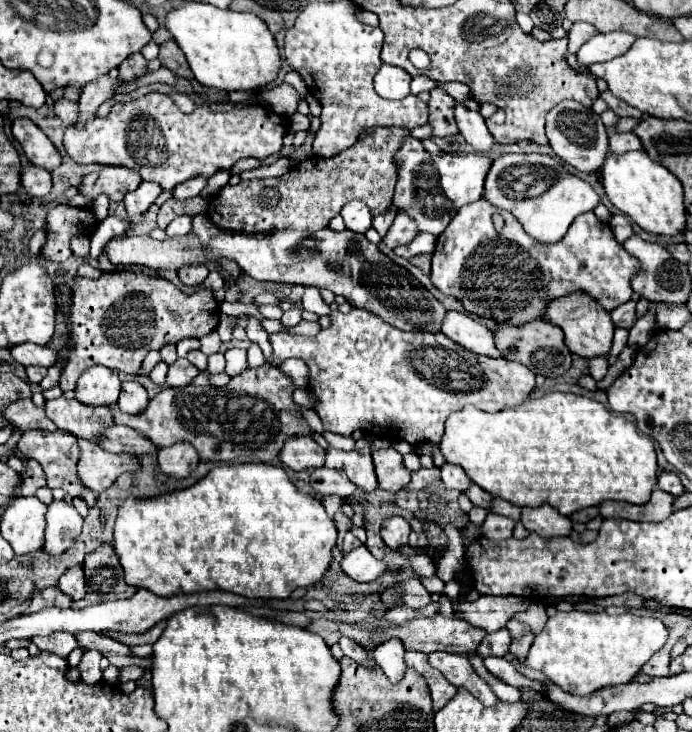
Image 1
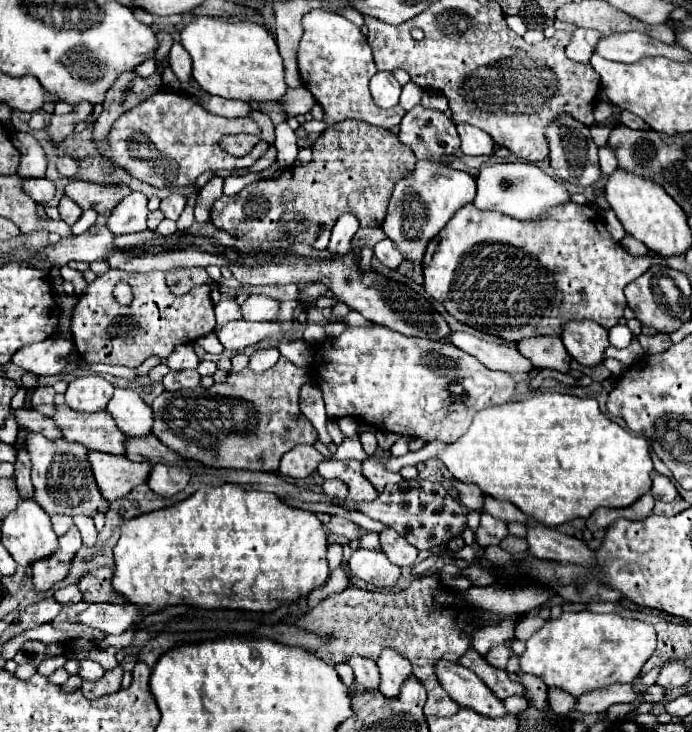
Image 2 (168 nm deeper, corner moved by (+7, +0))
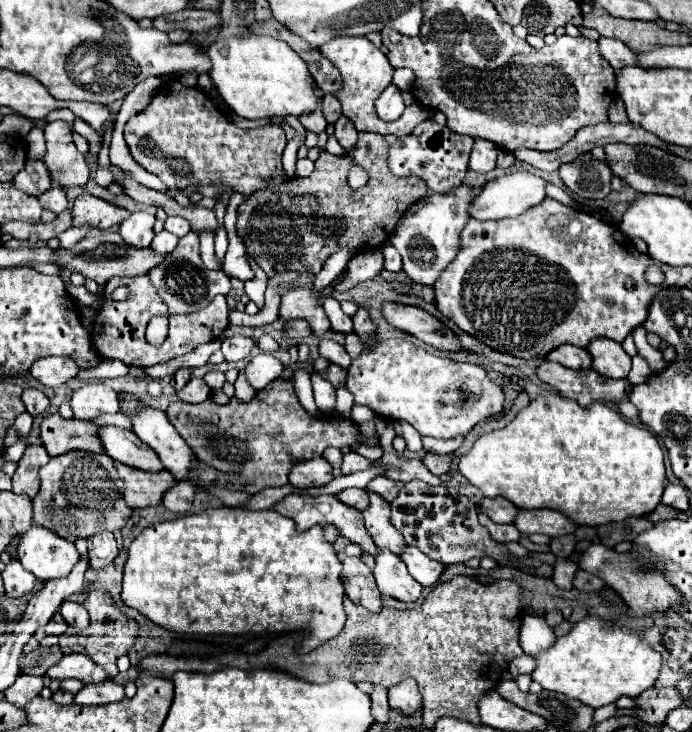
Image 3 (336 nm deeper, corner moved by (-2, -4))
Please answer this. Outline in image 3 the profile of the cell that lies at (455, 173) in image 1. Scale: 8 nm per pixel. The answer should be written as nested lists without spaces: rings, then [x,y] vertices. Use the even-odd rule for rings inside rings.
[[[462,184],[454,188],[448,194],[428,194],[426,204],[412,204],[406,214],[400,218],[398,226],[394,228],[390,242],[398,248],[402,254],[404,262],[404,272],[408,274],[410,280],[422,284],[422,286],[434,286],[436,278],[444,272],[448,262],[456,258],[460,250],[460,232],[466,226],[468,218],[468,208],[474,200],[476,192],[474,188]]]

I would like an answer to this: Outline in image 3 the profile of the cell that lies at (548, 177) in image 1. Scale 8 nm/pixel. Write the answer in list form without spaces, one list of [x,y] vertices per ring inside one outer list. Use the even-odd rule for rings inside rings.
[[[512,172],[488,182],[470,206],[470,218],[514,218],[546,198],[546,182],[530,172]]]

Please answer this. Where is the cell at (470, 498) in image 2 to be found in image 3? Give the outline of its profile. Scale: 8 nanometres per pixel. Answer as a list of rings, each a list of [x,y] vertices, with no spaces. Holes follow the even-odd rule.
[[[484,498],[480,508],[492,522],[498,524],[514,524],[518,516],[518,508],[504,498]]]

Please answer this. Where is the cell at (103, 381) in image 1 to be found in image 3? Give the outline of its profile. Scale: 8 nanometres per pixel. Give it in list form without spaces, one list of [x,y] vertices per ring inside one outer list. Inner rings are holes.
[[[88,382],[80,390],[72,394],[70,400],[74,418],[78,420],[94,420],[100,414],[112,414],[120,410],[118,394],[104,386],[102,382]]]

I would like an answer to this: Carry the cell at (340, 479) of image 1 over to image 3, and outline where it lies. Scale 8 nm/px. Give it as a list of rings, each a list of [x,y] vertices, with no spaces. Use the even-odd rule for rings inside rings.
[[[346,488],[346,490],[342,490],[340,494],[338,494],[338,498],[346,504],[346,506],[352,506],[352,508],[356,508],[356,510],[366,510],[368,508],[368,494],[366,494],[366,490],[362,490],[362,488]]]

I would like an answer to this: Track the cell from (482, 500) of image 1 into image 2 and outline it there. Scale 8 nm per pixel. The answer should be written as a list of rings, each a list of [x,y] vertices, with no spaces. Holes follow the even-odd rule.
[[[485,496],[485,498],[483,498],[483,512],[491,514],[491,516],[503,520],[503,522],[513,522],[513,520],[517,520],[517,522],[525,524],[527,518],[529,518],[527,514],[523,514],[521,510],[517,510],[517,506],[513,506],[511,502],[501,502],[501,500],[491,498],[491,496]]]

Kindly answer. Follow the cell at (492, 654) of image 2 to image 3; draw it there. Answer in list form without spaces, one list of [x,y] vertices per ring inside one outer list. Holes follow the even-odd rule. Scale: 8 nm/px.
[[[522,654],[510,662],[508,672],[512,674],[512,678],[518,678],[520,674],[532,674],[534,668],[536,668],[536,658],[530,654]]]

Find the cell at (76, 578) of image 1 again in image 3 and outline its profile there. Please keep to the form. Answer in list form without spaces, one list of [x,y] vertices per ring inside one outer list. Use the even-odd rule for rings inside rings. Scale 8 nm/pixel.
[[[62,602],[62,606],[60,606],[60,614],[62,614],[62,618],[70,624],[70,626],[74,626],[76,630],[84,630],[86,626],[88,626],[88,612],[86,612],[86,608],[82,606],[82,604],[78,604],[78,602]]]

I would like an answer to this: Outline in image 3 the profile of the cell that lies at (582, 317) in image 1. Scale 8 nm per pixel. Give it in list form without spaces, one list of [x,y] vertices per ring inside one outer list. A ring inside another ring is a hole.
[[[596,338],[586,348],[594,364],[592,368],[604,376],[604,378],[626,378],[630,374],[630,356],[624,352],[622,344],[610,340],[610,338]]]

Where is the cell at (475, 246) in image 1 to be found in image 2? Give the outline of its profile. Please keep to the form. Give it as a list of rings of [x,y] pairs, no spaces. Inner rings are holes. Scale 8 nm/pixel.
[[[569,202],[559,206],[559,210],[547,212],[541,222],[519,222],[511,216],[465,204],[427,244],[423,256],[423,288],[459,322],[503,340],[517,342],[527,336],[559,336],[561,326],[569,320],[589,318],[603,328],[613,328],[627,306],[623,288],[653,264],[667,266],[661,256],[631,256],[623,250],[623,246],[607,232],[603,216],[591,206]]]

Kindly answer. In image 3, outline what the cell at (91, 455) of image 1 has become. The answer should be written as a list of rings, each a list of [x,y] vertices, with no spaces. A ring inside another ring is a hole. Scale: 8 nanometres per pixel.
[[[116,462],[116,470],[124,482],[122,498],[130,508],[148,508],[158,506],[162,496],[176,484],[174,476],[168,470],[162,472],[144,472],[126,464]]]

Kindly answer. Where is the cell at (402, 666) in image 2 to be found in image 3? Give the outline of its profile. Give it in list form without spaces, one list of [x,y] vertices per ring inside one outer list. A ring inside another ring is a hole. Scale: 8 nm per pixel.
[[[410,678],[388,690],[388,702],[390,708],[400,710],[406,716],[412,716],[422,708],[422,696],[418,692],[416,682],[412,682]]]

